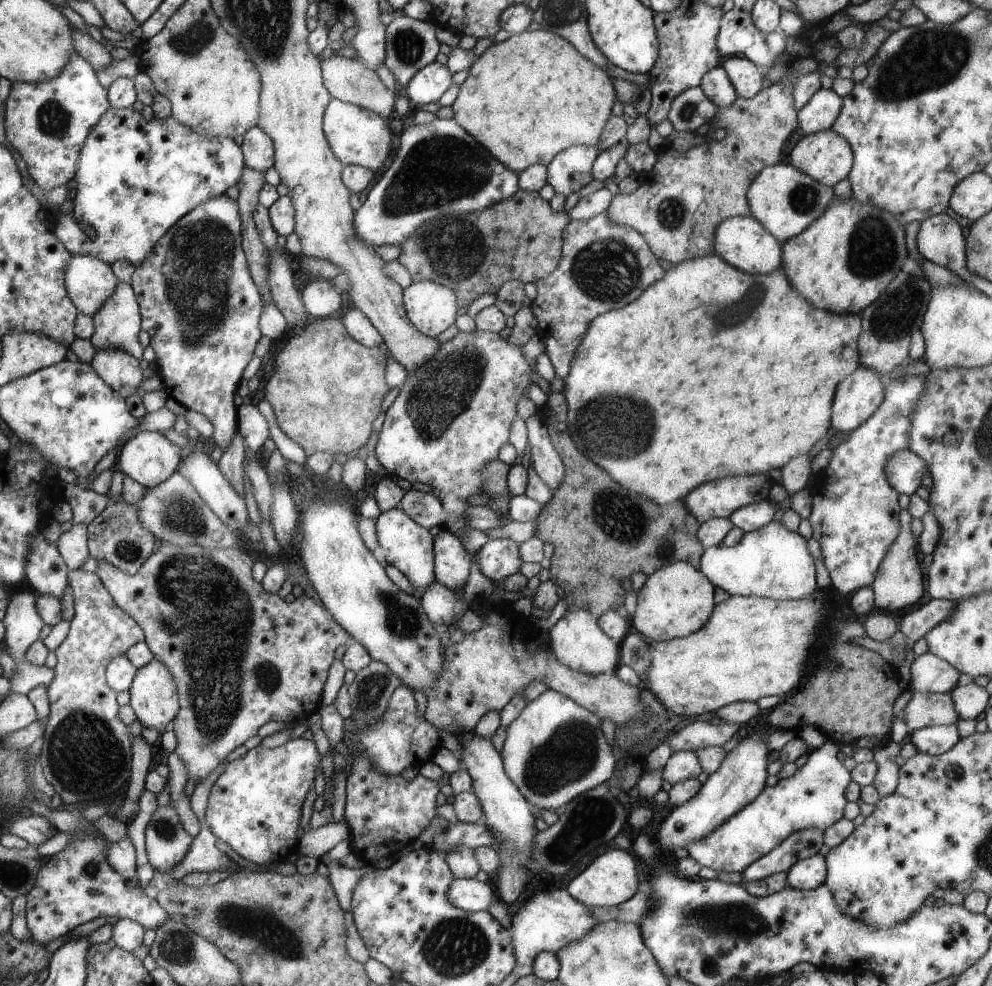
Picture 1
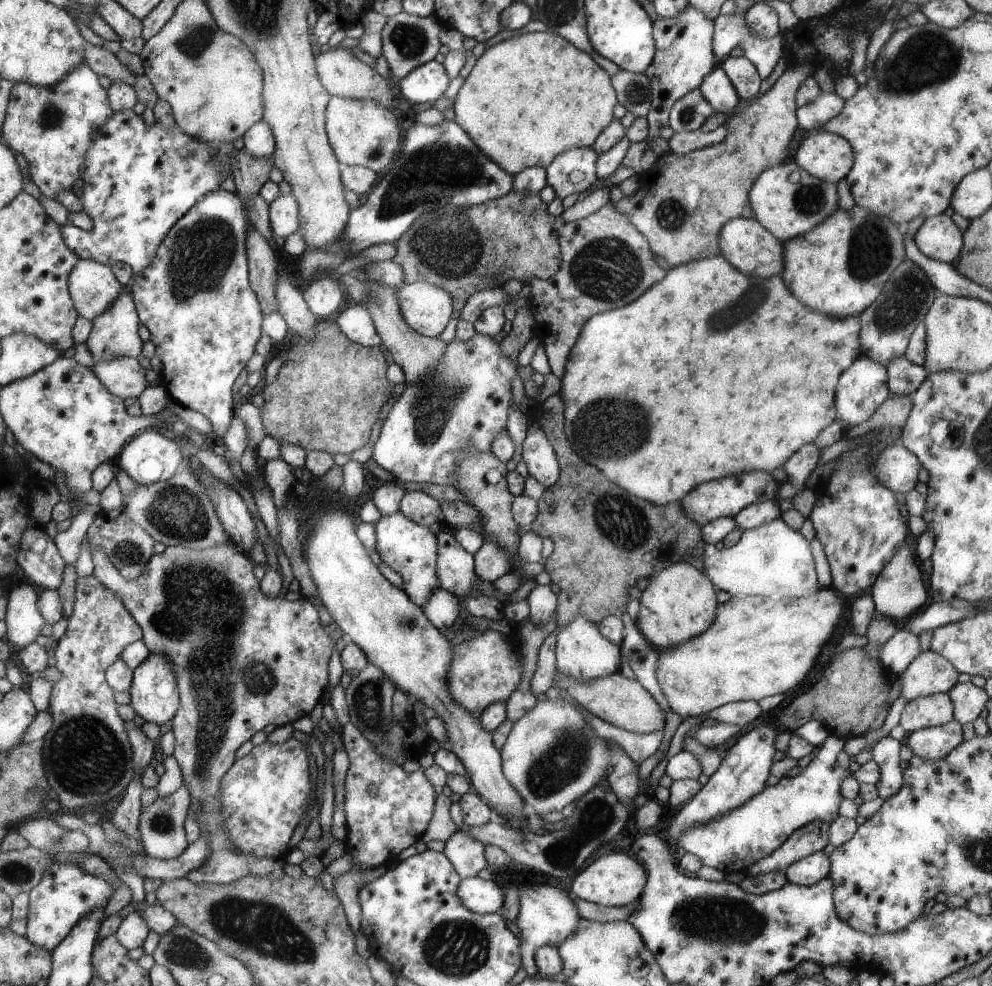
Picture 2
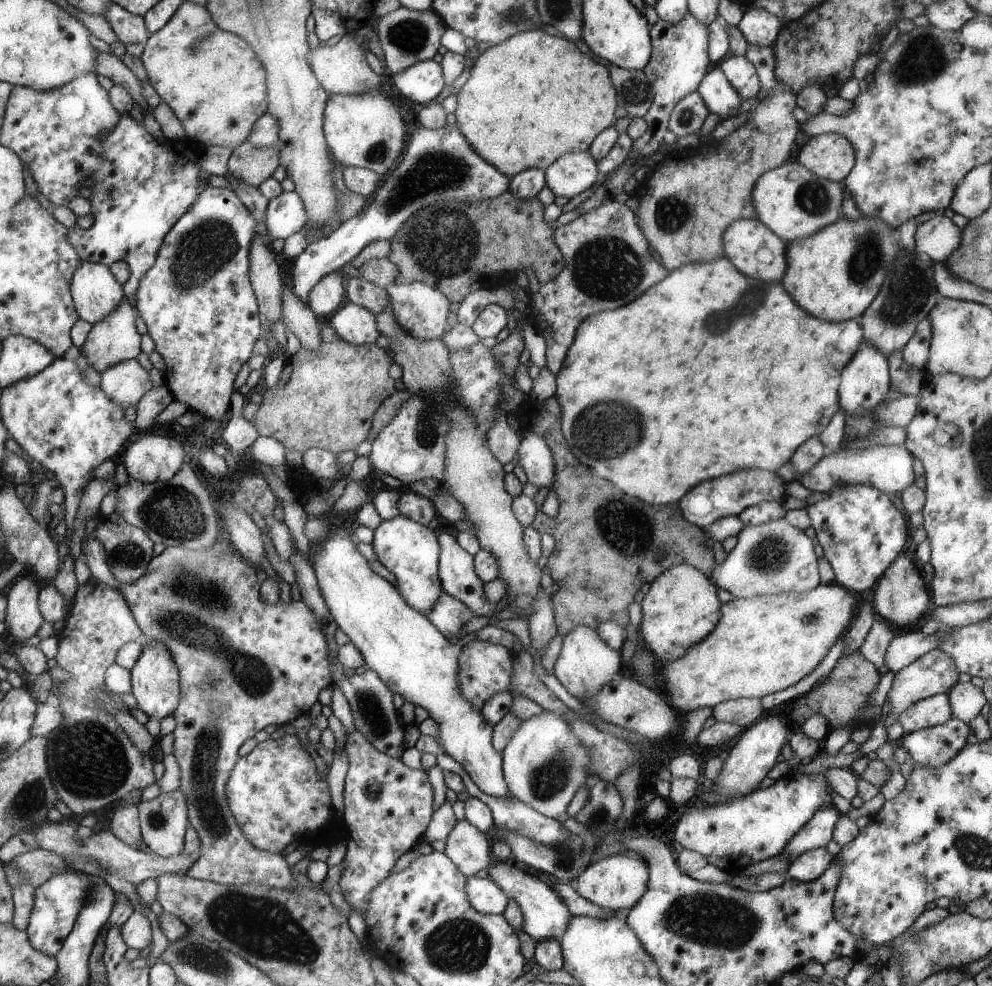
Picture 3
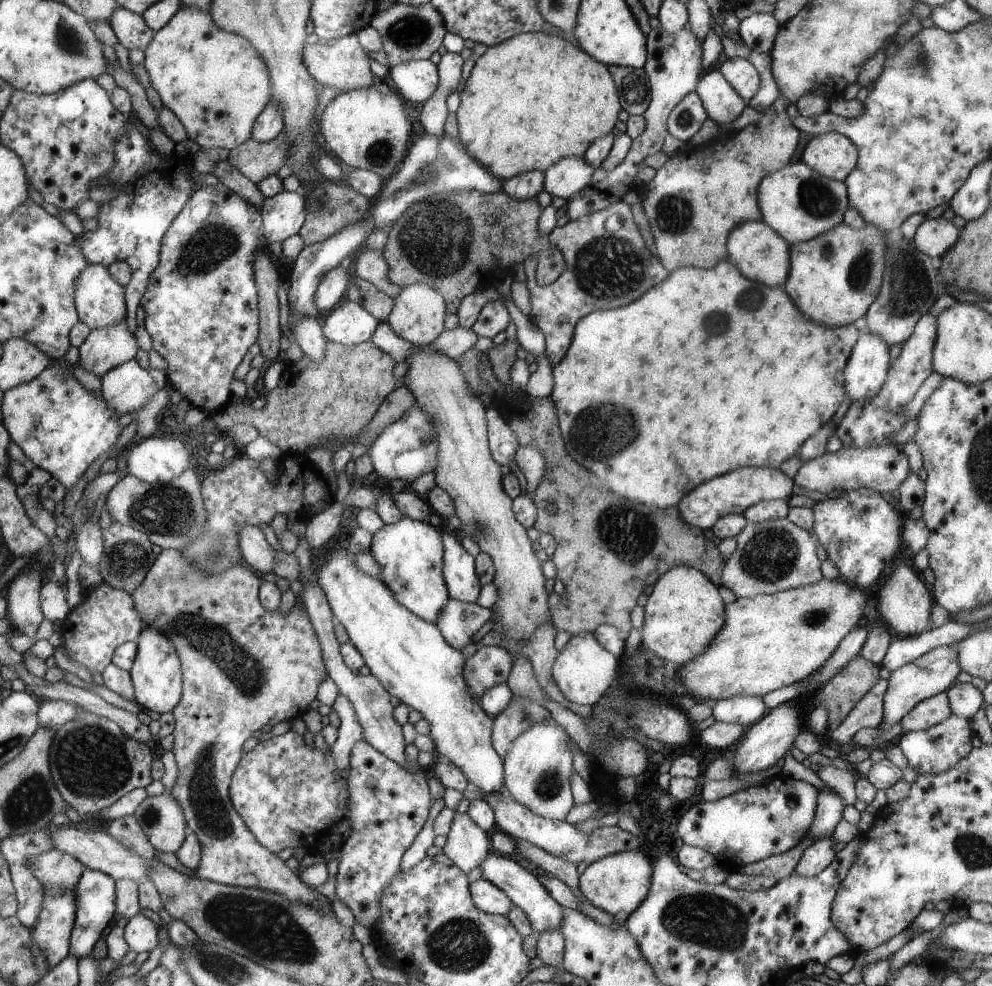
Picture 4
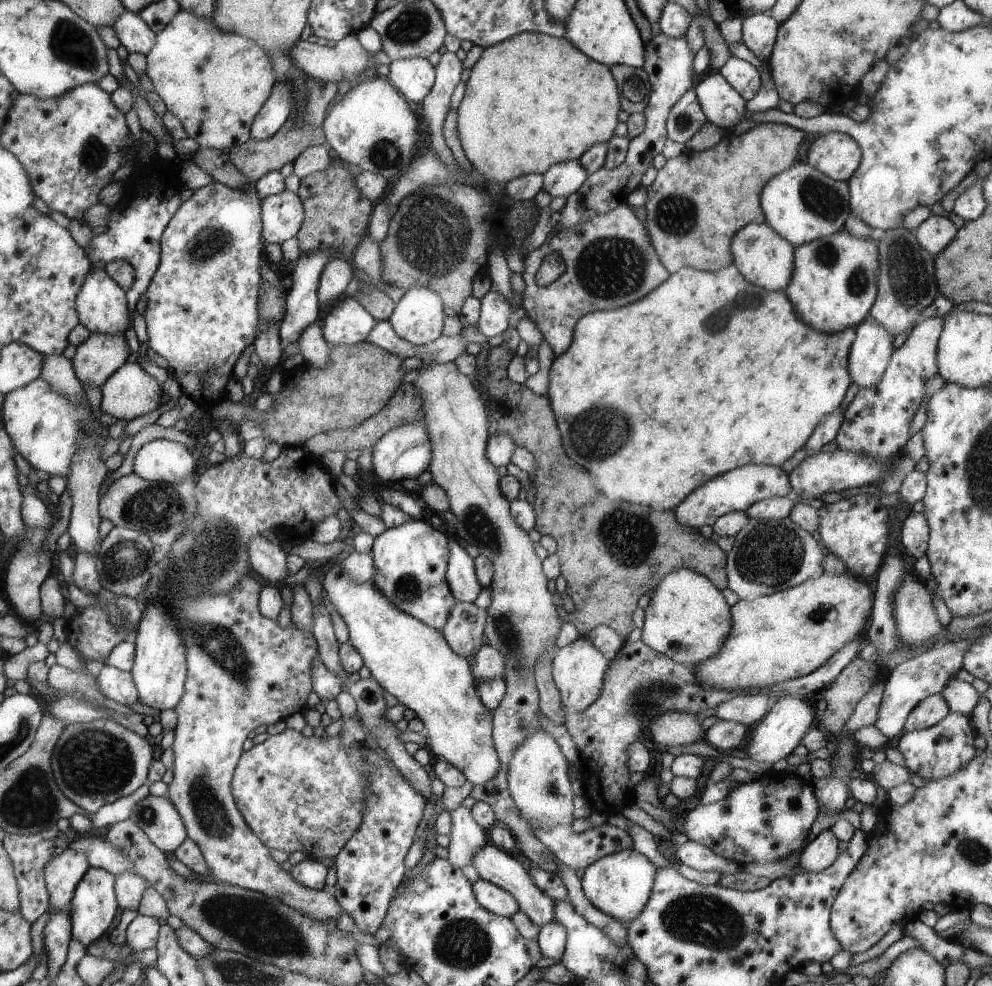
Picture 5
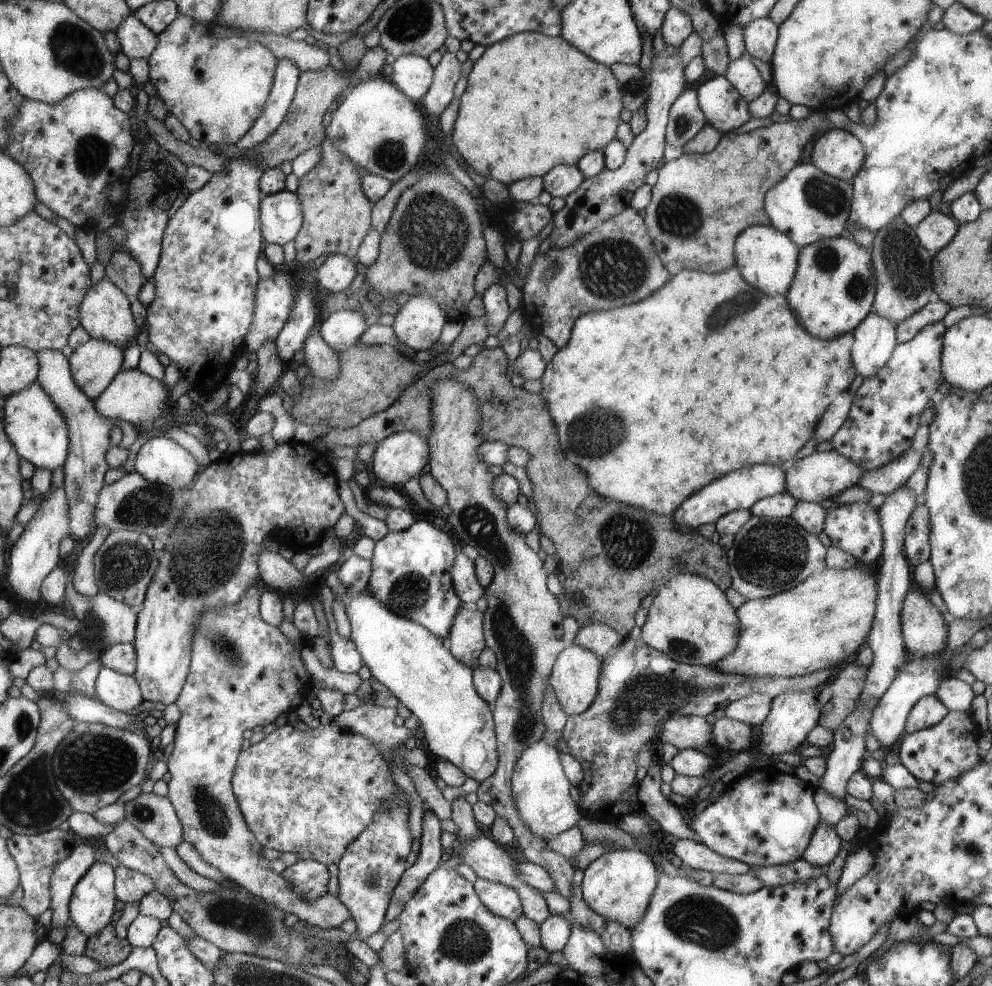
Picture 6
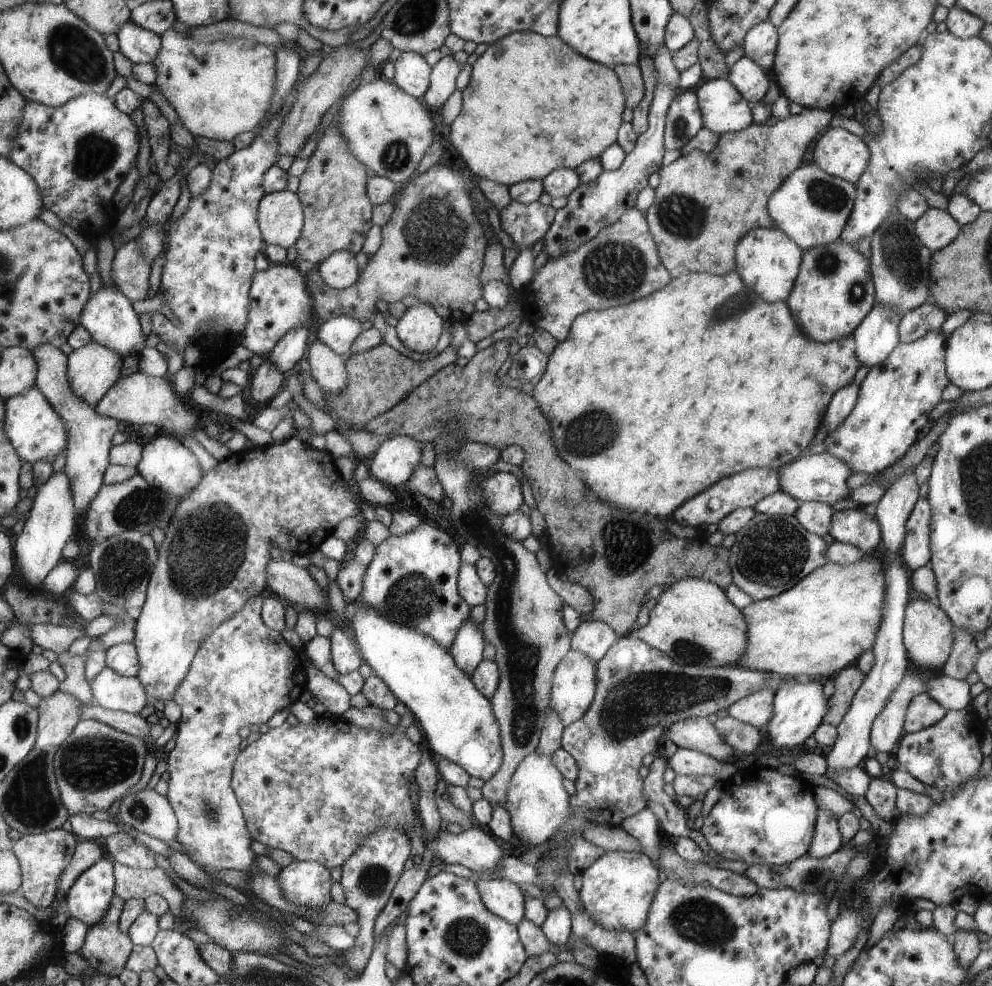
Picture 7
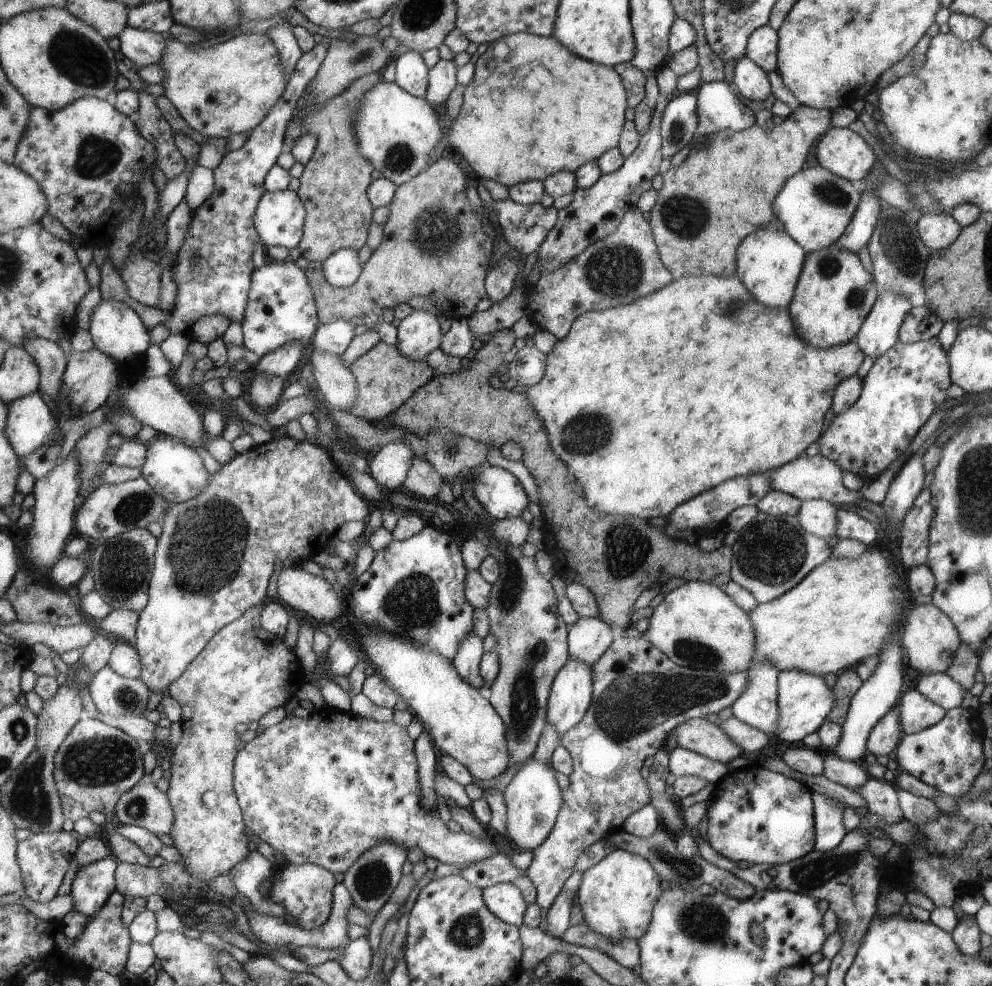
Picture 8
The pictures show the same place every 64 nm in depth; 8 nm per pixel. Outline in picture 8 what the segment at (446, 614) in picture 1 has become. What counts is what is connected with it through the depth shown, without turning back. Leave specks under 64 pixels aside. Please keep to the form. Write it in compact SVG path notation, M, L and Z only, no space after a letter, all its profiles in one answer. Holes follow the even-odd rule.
M472 630L461 639L457 647L457 655L453 659L457 672L478 690L483 684L479 676L479 665L484 654L483 639Z

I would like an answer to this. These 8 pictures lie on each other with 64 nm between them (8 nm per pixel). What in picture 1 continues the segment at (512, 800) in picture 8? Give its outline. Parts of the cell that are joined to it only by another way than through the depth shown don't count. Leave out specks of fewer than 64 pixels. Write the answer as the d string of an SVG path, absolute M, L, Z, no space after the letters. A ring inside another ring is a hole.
M552 689L531 700L520 712L520 716L507 728L505 744L500 750L504 758L506 776L517 784L530 804L542 810L552 811L558 809L558 806L564 806L583 792L608 781L617 770L617 755L608 744L608 740L604 738L600 716L588 712L577 701Z

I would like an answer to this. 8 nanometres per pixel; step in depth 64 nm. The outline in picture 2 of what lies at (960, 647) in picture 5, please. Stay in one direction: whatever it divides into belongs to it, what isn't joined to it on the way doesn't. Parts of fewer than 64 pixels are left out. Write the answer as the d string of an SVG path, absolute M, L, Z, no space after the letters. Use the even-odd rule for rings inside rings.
M931 649L924 651L899 676L902 686L899 696L910 702L918 696L948 693L957 686L958 676L957 668L942 654Z

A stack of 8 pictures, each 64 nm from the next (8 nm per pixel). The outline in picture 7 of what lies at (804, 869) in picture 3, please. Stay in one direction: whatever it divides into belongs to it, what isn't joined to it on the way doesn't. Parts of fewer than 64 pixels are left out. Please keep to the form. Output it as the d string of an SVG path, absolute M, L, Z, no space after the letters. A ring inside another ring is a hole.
M819 812L816 831L809 847L808 854L811 858L826 859L842 848L841 830L837 820L829 812Z

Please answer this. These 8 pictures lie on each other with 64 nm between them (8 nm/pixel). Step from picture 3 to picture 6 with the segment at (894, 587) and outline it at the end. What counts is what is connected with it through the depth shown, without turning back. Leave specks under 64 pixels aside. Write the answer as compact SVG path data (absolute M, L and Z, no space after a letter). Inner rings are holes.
M909 587L902 602L901 632L910 658L927 657L946 648L948 619L930 602L928 594Z

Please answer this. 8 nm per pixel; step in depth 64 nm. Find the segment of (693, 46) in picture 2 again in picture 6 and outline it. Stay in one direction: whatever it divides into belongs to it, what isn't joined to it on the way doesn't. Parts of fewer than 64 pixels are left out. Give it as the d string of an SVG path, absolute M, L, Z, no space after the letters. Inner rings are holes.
M666 45L662 52L655 54L655 58L651 61L649 79L650 97L644 107L647 128L636 135L628 146L625 164L614 171L603 169L597 176L585 179L583 184L566 198L566 206L553 216L553 230L548 236L546 245L562 249L580 236L589 234L595 227L598 227L598 224L627 208L634 192L644 185L646 172L659 169L658 160L662 158L662 152L666 146L664 142L666 140L664 134L667 134L666 122L669 122L666 112L671 110L688 87L680 47Z

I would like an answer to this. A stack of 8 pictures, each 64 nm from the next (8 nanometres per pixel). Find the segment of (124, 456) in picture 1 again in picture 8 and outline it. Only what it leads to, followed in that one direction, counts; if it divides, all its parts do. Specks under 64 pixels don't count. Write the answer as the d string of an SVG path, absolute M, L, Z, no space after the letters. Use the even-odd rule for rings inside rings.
M165 435L150 442L147 448L146 462L141 468L142 476L146 483L162 496L165 503L182 503L206 490L210 476L194 447L185 445L175 437Z

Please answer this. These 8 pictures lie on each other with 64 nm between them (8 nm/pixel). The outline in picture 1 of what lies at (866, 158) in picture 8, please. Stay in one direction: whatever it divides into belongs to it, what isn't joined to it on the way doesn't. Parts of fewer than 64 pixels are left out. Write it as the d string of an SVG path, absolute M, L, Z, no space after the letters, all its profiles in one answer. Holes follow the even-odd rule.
M830 129L798 140L788 158L794 168L832 187L849 175L854 164L849 141Z

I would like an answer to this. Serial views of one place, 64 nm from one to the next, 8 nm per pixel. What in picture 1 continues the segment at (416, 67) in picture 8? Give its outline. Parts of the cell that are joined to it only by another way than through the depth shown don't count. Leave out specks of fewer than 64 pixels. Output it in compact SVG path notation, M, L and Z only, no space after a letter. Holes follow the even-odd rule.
M437 61L431 62L414 74L408 86L402 88L403 94L413 107L436 102L450 88L452 76L448 66Z

